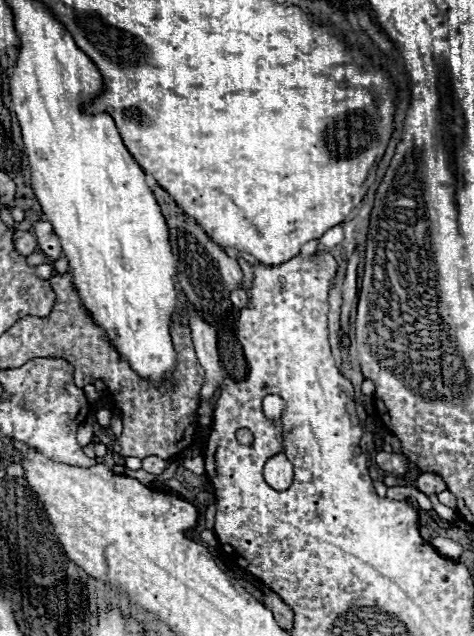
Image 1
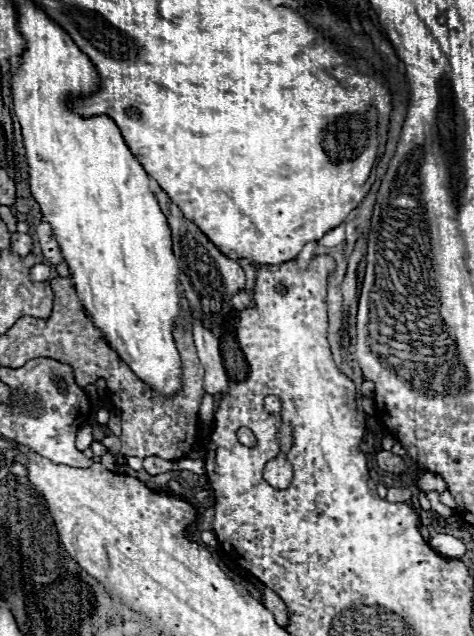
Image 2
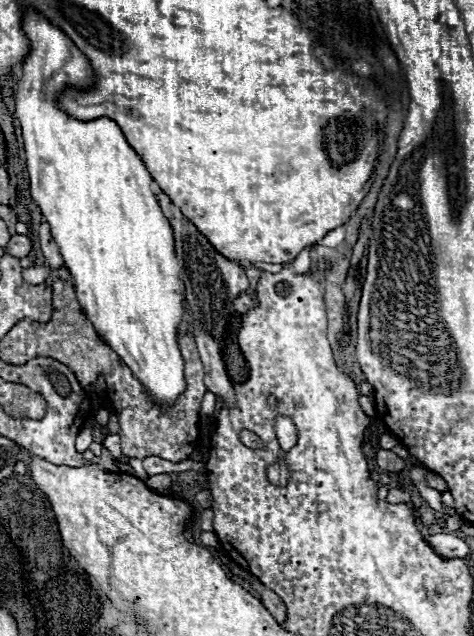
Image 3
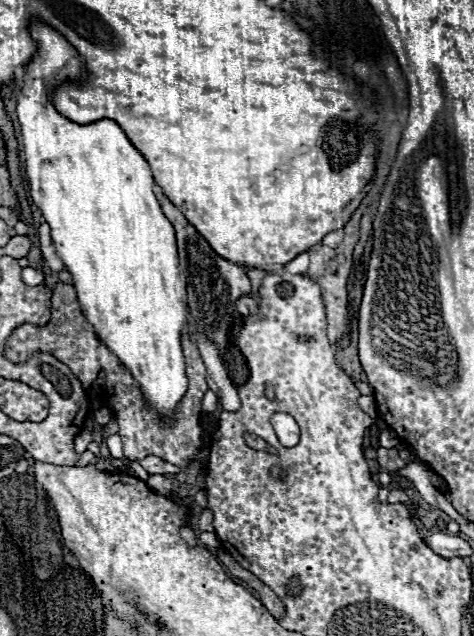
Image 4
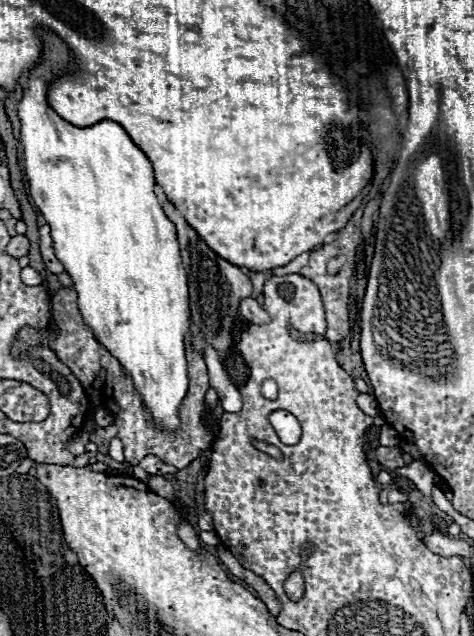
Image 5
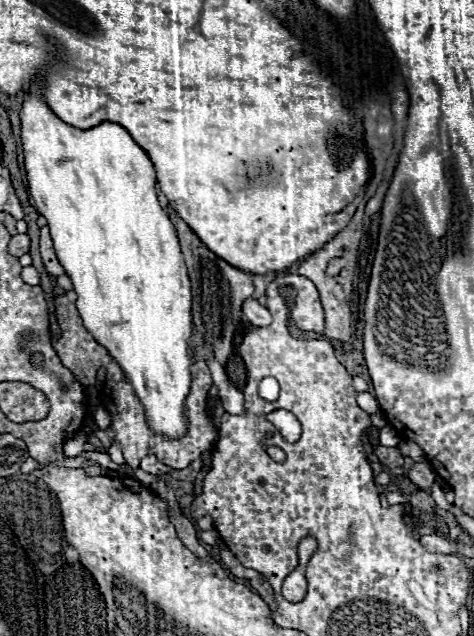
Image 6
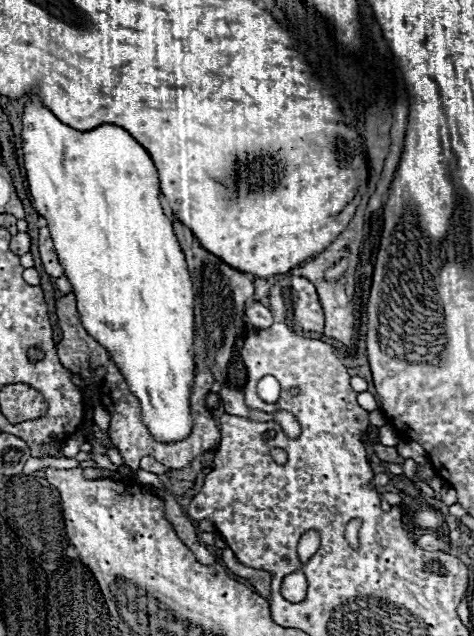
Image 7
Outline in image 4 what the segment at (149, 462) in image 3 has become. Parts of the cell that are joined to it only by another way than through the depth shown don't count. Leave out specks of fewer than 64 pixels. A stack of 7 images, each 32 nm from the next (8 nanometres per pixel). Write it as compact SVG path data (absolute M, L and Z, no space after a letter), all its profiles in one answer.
M148 456L148 458L140 460L140 464L148 474L178 474L182 470L182 468L172 466L172 464L164 462L164 460L156 458L156 456Z

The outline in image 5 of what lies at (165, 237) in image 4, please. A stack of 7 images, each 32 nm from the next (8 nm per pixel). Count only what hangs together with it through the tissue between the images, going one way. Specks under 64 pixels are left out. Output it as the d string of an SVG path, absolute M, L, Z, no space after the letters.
M44 32L40 38L44 40L44 58L30 72L28 86L18 106L30 196L52 228L56 256L74 282L74 290L78 292L78 308L84 322L92 328L94 338L106 346L128 372L156 428L172 434L182 426L180 406L190 384L184 346L190 330L190 294L188 276L176 240L176 228L156 200L156 180L150 160L120 124L104 120L88 128L78 128L64 122L50 108L46 88L54 74L64 72L70 66L72 56L64 42L60 42L54 34Z

